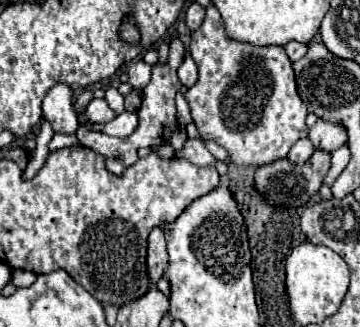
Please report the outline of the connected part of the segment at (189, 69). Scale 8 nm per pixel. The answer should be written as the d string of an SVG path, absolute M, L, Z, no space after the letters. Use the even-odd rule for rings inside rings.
M189 54L185 56L183 64L179 66L179 80L185 88L191 88L197 82L197 66Z

